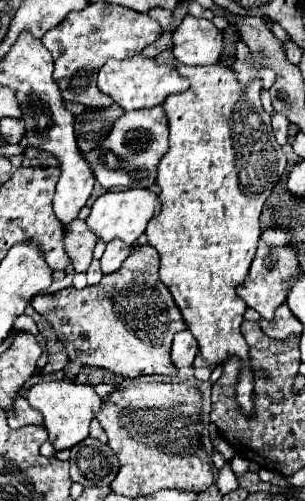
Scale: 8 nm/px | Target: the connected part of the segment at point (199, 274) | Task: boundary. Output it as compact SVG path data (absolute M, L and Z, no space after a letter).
M165 51L155 57L157 63L177 65L179 73L191 81L191 87L183 95L171 95L163 103L169 119L169 153L159 163L157 185L161 187L161 213L147 225L147 239L161 257L159 275L165 287L171 291L183 321L199 341L199 351L209 365L223 365L229 357L241 361L241 371L235 387L235 399L243 415L255 415L253 407L253 371L249 365L249 347L239 331L247 305L235 293L235 287L245 281L249 265L257 251L261 237L259 215L265 199L281 179L287 167L287 157L281 145L273 137L271 115L261 107L261 85L251 81L239 91L239 81L229 67L221 63L211 67L187 67L173 57L173 51Z

